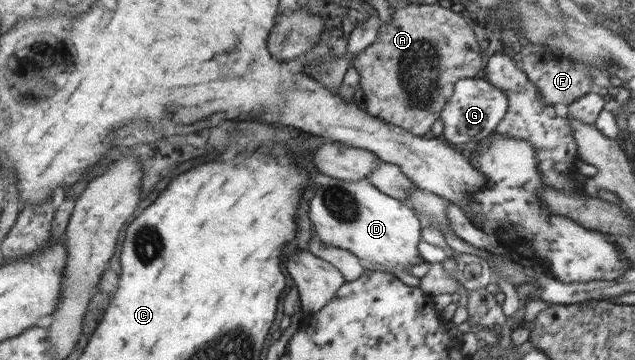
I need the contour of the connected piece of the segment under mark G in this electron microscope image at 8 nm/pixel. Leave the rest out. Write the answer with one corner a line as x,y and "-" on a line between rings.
463,78
454,85
453,95
446,101
440,119
443,123
445,142
456,145
475,145
488,137
503,119
508,108
507,96
488,81

